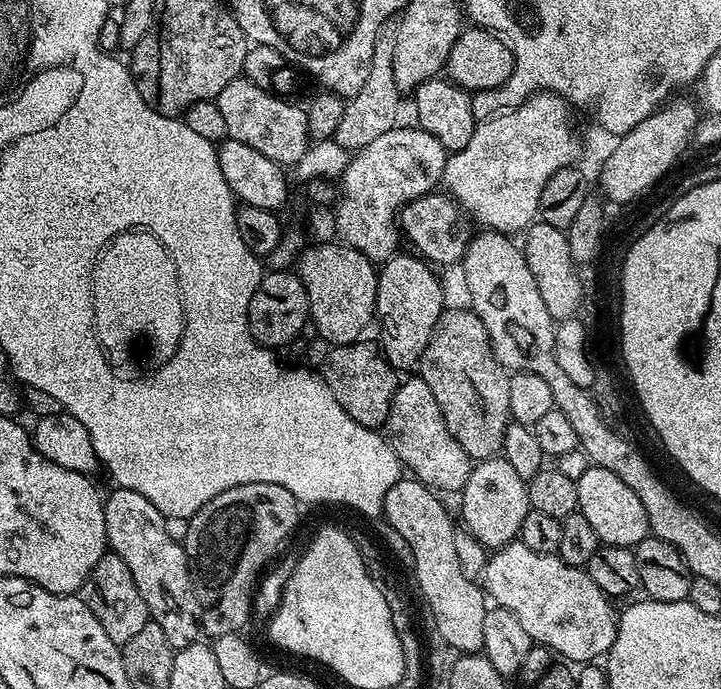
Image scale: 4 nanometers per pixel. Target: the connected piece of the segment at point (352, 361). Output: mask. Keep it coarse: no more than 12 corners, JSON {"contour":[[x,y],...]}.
{"contour":[[375,343],[337,344],[322,367],[338,406],[383,429],[397,369]]}

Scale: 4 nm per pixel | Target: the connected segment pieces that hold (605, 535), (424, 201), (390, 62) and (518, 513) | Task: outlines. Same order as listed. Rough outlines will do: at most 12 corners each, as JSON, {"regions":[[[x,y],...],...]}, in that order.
{"regions":[[[590,466],[578,510],[601,545],[632,548],[650,535],[638,494]],[[440,190],[409,200],[398,228],[433,266],[459,265],[473,221]],[[396,29],[374,42],[370,74],[347,97],[335,139],[350,154],[397,127]],[[502,454],[473,463],[463,527],[487,550],[512,543],[528,486]]]}

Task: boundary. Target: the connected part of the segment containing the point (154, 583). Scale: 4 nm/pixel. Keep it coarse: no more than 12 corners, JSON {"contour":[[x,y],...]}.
{"contour":[[113,487],[107,547],[172,649],[201,639],[181,541],[158,506]]}

